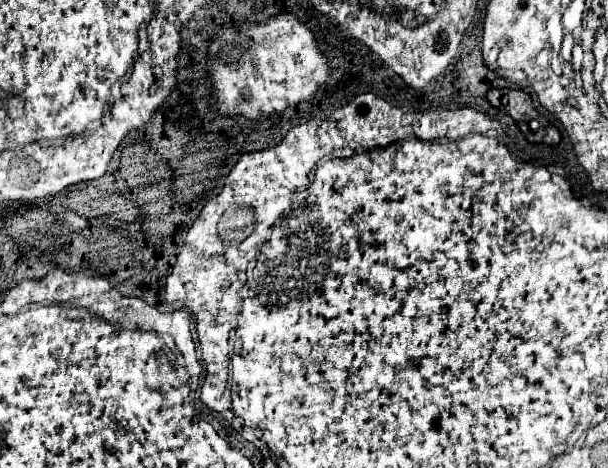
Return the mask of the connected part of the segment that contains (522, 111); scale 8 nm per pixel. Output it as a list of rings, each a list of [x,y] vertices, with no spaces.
[[[494,88],[486,94],[488,102],[492,106],[502,106],[502,110],[506,114],[510,114],[516,124],[520,126],[520,130],[526,134],[528,132],[528,124],[530,120],[538,118],[538,112],[532,104],[532,98],[528,94],[524,94],[522,90],[506,90],[506,88]]]

